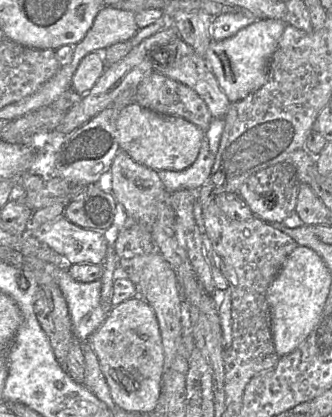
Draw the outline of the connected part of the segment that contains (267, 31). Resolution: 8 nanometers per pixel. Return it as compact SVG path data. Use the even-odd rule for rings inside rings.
M258 19L232 37L210 42L205 60L231 104L241 101L266 83L270 59L286 25L281 20Z

